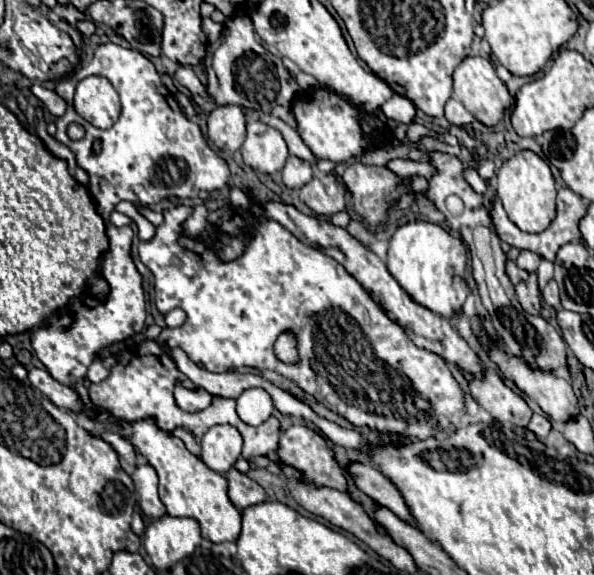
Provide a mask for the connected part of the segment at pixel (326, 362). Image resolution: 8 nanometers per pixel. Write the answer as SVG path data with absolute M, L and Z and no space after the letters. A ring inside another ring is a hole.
M177 206L173 210L165 210L163 216L165 216L165 222L163 226L157 228L155 232L155 238L151 242L141 242L139 244L139 256L143 260L143 264L153 272L155 276L155 304L157 308L163 312L163 304L173 304L173 308L181 308L185 310L187 314L187 320L183 326L179 328L163 328L163 332L159 334L157 340L161 340L161 344L165 344L167 348L175 348L179 346L193 362L203 362L205 368L209 372L225 372L225 370L237 370L237 368L259 368L259 370L275 370L279 374L283 374L285 378L293 380L303 392L307 394L313 394L317 402L325 404L331 412L343 416L347 422L351 422L355 428L371 428L371 430L377 430L377 432L385 432L385 434L397 434L397 436L411 436L411 438L417 438L417 440L427 440L429 436L437 436L439 430L443 430L445 434L451 434L455 432L459 426L461 426L461 420L463 416L467 414L467 406L465 406L465 392L461 388L461 384L455 380L455 376L451 374L447 362L437 356L437 354L431 354L423 348L417 348L413 344L413 340L409 338L409 334L405 332L405 328L401 328L395 320L389 320L387 312L369 296L369 292L365 292L365 288L361 288L361 284L357 284L357 280L353 280L353 276L349 276L349 272L345 272L345 268L341 268L341 264L337 264L337 260L333 260L331 256L325 256L325 252L321 252L319 248L313 248L313 246L307 246L303 244L301 240L297 240L297 236L293 236L285 226L281 226L279 222L275 220L267 220L265 224L255 224L253 228L253 240L249 242L247 250L243 252L243 256L239 256L235 262L221 262L217 260L213 248L205 242L199 242L195 238L189 238L183 234L181 230L181 222L191 214L191 208L189 206ZM329 310L341 310L341 320L325 320L325 314ZM291 328L295 334L297 334L297 344L299 344L299 356L301 356L301 364L283 364L281 360L275 358L273 354L273 342L275 338L279 336L281 330L287 330ZM355 334L359 334L361 340L339 340L341 336L349 336L349 338L355 338Z

